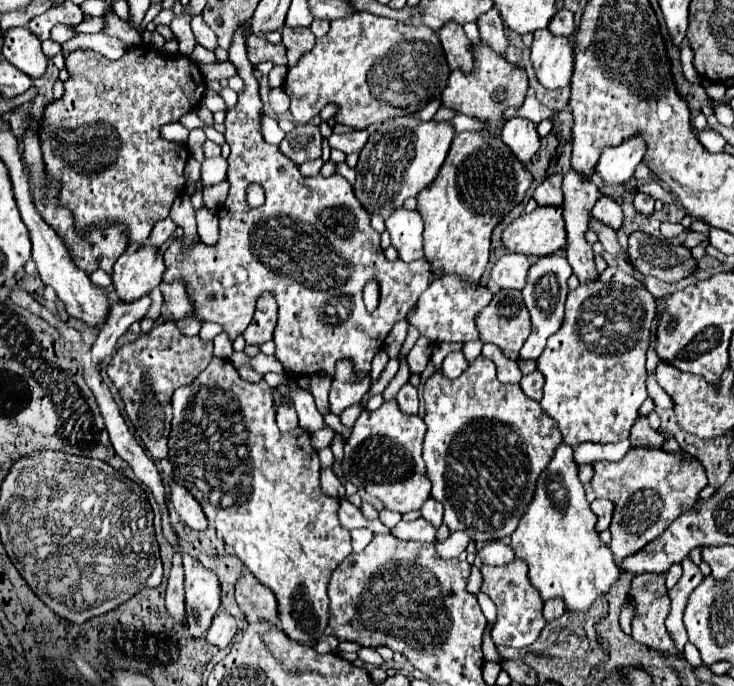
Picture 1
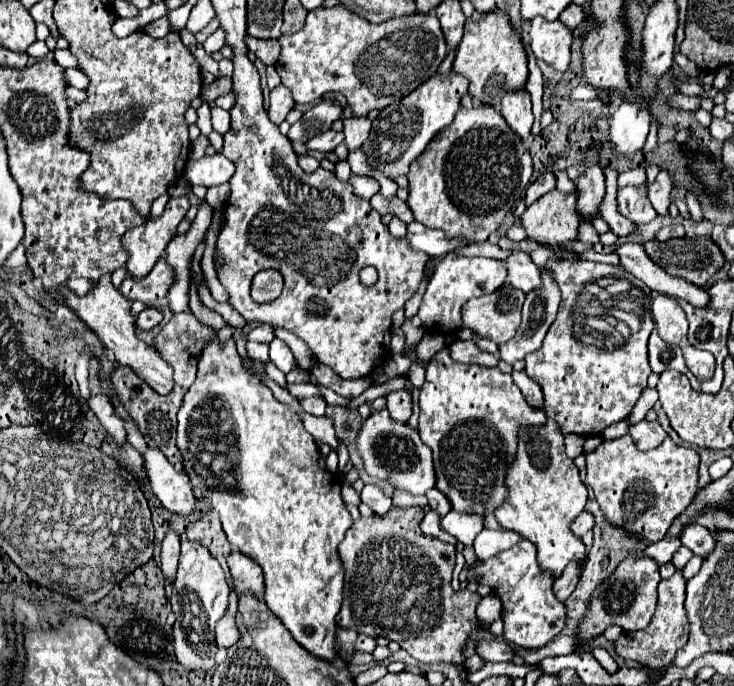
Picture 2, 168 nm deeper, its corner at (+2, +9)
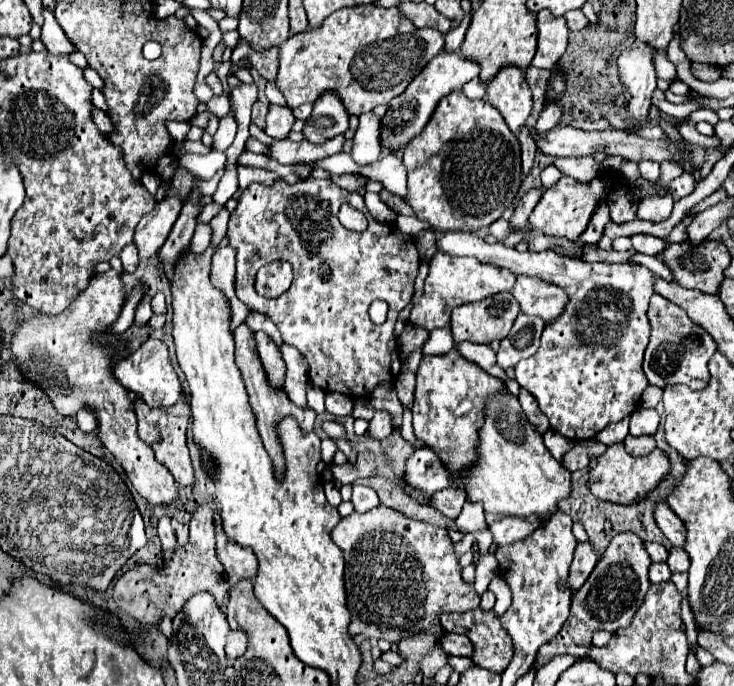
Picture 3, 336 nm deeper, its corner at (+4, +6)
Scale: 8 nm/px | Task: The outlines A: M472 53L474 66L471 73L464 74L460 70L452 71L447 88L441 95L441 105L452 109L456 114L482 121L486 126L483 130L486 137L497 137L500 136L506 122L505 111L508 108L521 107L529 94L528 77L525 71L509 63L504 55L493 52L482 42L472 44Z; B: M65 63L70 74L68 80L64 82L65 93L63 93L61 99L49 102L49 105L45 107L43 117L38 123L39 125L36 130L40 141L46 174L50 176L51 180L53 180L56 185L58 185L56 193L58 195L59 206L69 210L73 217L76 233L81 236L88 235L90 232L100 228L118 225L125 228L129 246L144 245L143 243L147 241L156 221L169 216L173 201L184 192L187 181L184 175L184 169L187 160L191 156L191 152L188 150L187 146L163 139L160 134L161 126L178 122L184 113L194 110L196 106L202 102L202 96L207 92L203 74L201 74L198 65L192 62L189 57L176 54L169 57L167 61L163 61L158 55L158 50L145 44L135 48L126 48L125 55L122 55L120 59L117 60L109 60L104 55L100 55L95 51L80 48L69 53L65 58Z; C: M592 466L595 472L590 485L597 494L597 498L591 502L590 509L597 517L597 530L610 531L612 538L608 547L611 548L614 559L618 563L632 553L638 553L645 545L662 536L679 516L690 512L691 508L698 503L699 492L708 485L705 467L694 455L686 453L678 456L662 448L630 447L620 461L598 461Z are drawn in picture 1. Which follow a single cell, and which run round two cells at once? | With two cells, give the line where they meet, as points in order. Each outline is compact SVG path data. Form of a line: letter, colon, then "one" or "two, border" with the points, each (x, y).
A: one
B: one
C: two, border (597, 498), (606, 498), (613, 505), (608, 528)

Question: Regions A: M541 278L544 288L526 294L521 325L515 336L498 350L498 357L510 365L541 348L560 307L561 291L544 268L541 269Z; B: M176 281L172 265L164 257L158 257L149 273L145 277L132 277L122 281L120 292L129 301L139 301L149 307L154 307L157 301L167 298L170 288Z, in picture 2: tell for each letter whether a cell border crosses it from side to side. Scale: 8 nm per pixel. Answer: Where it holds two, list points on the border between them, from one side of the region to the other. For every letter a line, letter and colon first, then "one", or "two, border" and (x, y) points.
A: one
B: one

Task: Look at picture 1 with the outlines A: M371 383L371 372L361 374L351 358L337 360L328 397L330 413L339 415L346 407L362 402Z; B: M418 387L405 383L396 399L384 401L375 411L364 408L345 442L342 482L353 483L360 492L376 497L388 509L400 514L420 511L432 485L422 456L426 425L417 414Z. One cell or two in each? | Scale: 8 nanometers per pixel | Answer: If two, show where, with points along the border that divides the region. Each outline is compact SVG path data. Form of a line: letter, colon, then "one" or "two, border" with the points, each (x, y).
A: one
B: two, border (396, 398), (398, 406), (404, 412), (416, 414)

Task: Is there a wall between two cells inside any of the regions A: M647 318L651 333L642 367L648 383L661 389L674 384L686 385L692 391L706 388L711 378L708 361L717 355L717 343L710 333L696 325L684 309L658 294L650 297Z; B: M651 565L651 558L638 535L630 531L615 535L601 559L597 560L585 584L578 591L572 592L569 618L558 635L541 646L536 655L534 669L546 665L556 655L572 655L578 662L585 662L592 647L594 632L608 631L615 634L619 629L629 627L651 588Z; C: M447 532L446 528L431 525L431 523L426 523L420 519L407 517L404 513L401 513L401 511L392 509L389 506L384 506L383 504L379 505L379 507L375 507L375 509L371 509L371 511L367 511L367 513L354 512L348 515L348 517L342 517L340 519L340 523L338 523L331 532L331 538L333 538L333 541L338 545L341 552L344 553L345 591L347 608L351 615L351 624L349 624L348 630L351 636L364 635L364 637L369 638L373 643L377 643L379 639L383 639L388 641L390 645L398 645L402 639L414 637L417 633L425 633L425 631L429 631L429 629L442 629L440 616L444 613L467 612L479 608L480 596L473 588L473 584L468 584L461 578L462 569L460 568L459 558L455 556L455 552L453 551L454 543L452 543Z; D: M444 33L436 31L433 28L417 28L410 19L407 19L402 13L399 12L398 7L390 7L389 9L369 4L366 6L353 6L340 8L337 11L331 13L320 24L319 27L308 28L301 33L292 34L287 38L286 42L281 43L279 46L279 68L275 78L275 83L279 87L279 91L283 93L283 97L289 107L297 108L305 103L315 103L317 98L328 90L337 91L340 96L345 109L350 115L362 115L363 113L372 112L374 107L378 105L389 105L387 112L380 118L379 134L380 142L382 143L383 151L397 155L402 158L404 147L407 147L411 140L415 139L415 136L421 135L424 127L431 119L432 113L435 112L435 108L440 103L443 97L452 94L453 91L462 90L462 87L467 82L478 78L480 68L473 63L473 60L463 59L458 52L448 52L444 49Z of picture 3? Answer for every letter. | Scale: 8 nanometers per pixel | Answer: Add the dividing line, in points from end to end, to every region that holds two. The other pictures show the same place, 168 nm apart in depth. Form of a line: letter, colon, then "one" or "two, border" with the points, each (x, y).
A: one
B: one
C: one
D: two, border (444, 50), (437, 54), (408, 83), (402, 93), (387, 104)

